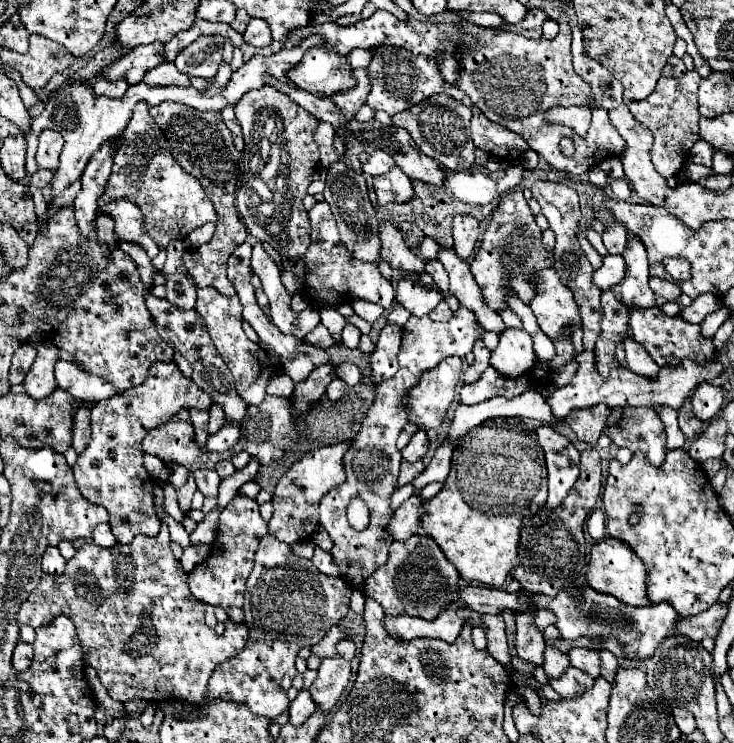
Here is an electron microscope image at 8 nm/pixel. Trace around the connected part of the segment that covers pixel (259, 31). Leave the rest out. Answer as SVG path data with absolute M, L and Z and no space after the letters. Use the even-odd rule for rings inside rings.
M252 17L250 23L248 23L248 27L246 27L246 31L244 31L244 39L246 39L246 43L250 43L250 45L254 45L254 47L264 47L264 45L268 45L268 43L272 41L268 23L264 23L264 19Z

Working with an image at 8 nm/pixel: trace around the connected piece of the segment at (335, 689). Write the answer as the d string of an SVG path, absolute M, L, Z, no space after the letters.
M336 655L322 661L318 677L310 687L310 695L326 713L334 709L338 697L346 689L348 675L350 675L350 663L346 659L340 659Z

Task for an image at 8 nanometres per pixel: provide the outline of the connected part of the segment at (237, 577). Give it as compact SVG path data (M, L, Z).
M236 493L220 513L218 535L216 541L212 543L212 551L208 559L198 563L196 569L188 575L188 585L192 595L198 601L206 601L210 605L222 605L230 619L244 621L244 613L242 613L244 587L254 567L254 551L258 547L258 541L266 533L268 533L268 523L258 513L258 501L242 493Z

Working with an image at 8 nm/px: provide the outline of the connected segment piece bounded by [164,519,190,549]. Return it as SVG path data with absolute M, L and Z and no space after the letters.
M166 519L164 523L166 523L168 529L170 529L170 539L172 539L172 541L180 543L182 549L190 547L190 535L188 535L188 531L186 531L180 523L176 523L176 521L172 521L172 519Z

